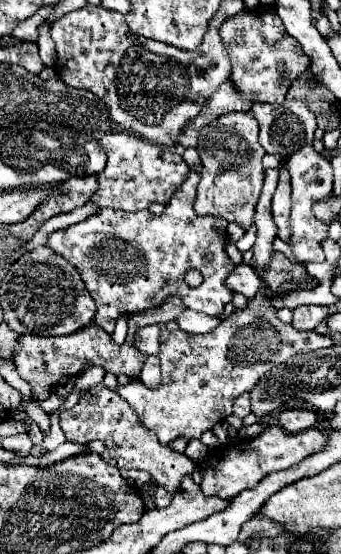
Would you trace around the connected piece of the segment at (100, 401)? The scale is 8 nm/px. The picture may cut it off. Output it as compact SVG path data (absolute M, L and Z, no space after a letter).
M97 384L83 390L79 402L71 410L61 412L59 426L67 436L67 440L71 442L87 444L91 440L101 440L105 444L105 452L101 454L101 458L107 464L119 470L129 468L145 470L153 476L157 486L165 488L171 494L179 490L183 476L191 474L195 468L195 464L185 454L173 452L169 446L161 444L151 430L143 428L131 406L115 390L109 390L105 384Z

